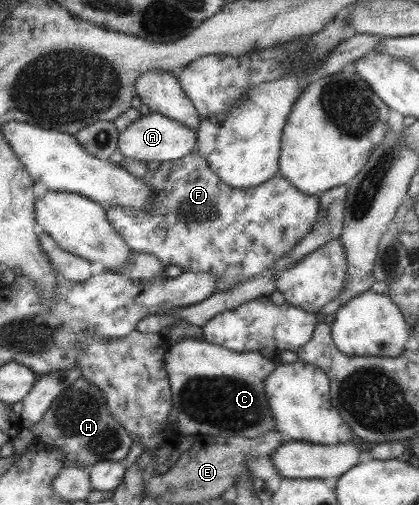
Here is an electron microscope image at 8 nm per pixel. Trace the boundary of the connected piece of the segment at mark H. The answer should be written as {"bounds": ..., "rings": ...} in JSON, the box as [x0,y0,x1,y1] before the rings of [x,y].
{"bounds":[29,377,132,468],"rings":[[[79,377],[65,388],[48,407],[42,420],[29,428],[34,436],[62,451],[72,467],[90,468],[102,461],[124,462],[132,446],[132,437],[110,415],[102,391],[86,378]]]}

